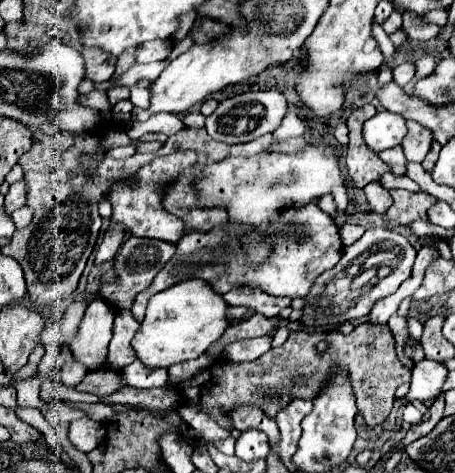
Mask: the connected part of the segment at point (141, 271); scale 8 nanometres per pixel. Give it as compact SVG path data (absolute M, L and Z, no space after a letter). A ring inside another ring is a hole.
M129 236L125 240L125 244L119 248L119 252L113 258L113 270L115 270L115 280L113 282L105 282L101 286L101 298L117 308L117 310L129 310L133 306L135 296L145 290L153 278L157 276L157 272L173 258L175 254L175 246L171 246L169 242L159 242L159 240L151 240L151 238L135 238Z

